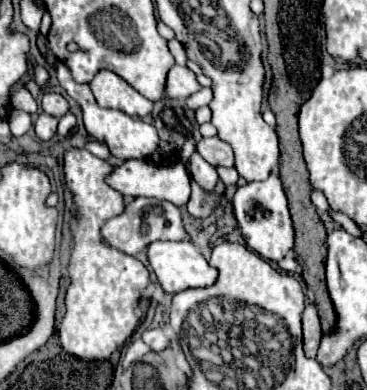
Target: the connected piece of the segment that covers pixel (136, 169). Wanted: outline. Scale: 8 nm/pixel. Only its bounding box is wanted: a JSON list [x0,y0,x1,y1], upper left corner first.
[106,139,197,207]

